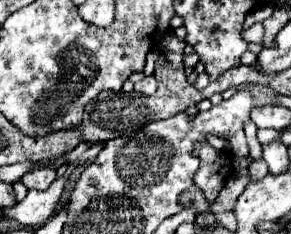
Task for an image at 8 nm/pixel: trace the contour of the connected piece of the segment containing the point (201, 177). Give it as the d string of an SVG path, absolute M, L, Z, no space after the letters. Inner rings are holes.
M198 145L196 155L202 159L198 173L194 175L194 185L204 191L208 201L214 201L222 189L222 177L228 177L228 161L232 161L230 151L218 151L212 145Z

